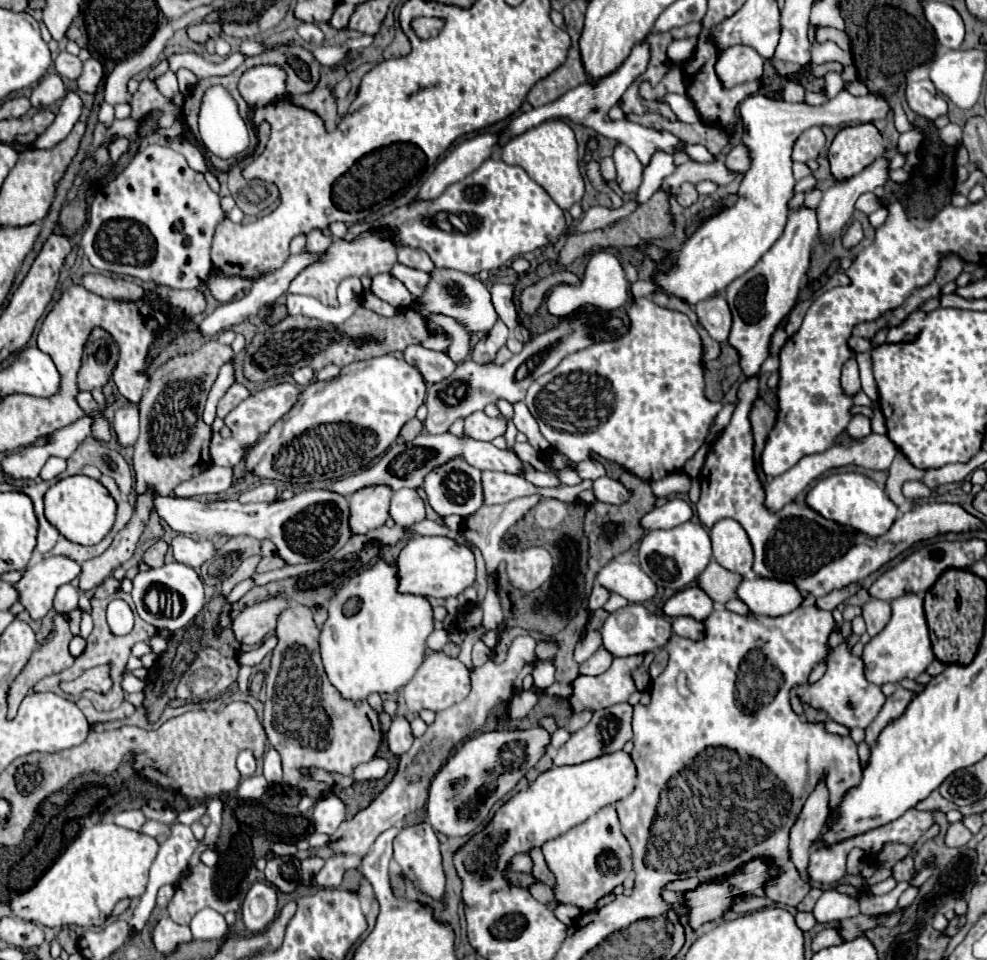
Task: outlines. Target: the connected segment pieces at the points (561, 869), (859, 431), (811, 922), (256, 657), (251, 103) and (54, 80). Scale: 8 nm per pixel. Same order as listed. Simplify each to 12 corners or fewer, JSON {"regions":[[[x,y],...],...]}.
{"regions":[[[612,805],[544,843],[556,901],[592,909],[632,871]],[[852,417],[844,429],[850,441],[862,441],[872,433],[868,417]],[[796,913],[796,923],[802,931],[810,931],[816,925],[812,913]],[[276,635],[268,637],[258,649],[240,653],[242,665],[256,667],[276,647]],[[252,67],[238,83],[248,107],[266,107],[286,95],[278,67]],[[48,73],[30,95],[32,107],[46,107],[66,95],[60,75]]]}

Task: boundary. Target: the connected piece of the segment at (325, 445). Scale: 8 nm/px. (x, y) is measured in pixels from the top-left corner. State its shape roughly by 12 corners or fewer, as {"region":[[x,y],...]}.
{"region":[[394,355],[310,383],[246,473],[334,481],[368,467],[426,399]]}

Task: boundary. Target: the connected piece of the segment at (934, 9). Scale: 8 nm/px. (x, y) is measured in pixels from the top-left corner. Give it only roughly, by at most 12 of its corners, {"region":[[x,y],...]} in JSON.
{"region":[[928,1],[924,15],[940,45],[960,49],[964,21],[948,3]]}

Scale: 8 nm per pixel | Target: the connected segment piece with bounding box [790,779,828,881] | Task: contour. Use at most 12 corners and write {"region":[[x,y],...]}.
{"region":[[820,779],[790,831],[792,861],[806,881],[808,853],[828,815]]}

